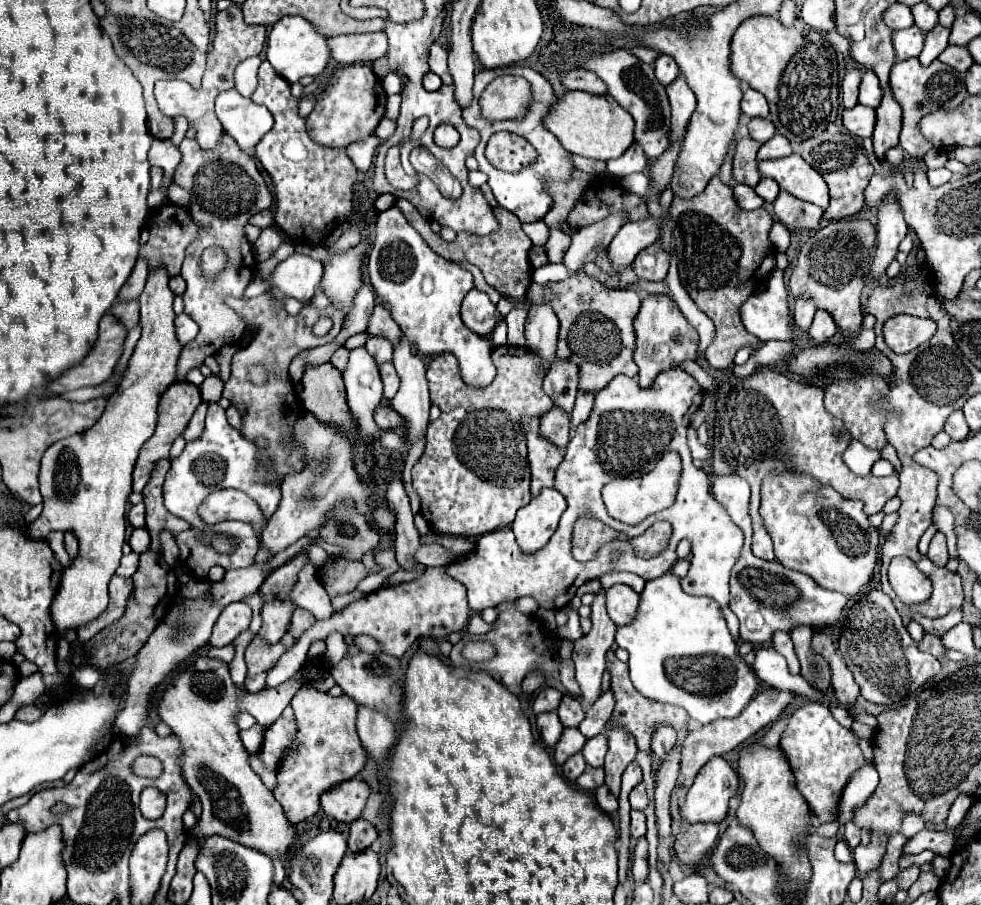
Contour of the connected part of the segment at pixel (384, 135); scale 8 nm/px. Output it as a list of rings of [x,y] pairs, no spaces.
[[[382,118],[380,126],[376,128],[376,136],[382,138],[382,140],[388,140],[394,134],[394,130],[396,130],[396,122],[392,122],[388,118]]]

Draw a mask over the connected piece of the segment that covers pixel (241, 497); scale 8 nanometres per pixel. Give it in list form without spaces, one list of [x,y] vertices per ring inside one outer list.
[[[224,488],[212,492],[200,504],[198,516],[206,524],[218,524],[224,520],[244,520],[244,522],[256,522],[256,526],[264,526],[264,518],[260,518],[260,510],[254,510],[250,518],[252,504],[254,508],[258,508],[256,502],[252,502],[252,498],[248,498],[244,492]]]

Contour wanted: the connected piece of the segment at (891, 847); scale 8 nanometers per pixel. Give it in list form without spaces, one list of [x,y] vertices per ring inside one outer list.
[[[896,834],[888,840],[888,848],[886,848],[886,854],[884,854],[884,860],[882,860],[882,866],[878,870],[882,882],[888,882],[892,880],[896,874],[898,874],[898,860],[900,860],[900,854],[902,854],[902,846],[904,846],[906,838],[902,834]]]

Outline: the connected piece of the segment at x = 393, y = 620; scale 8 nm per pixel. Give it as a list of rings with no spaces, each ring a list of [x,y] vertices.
[[[444,566],[440,568],[426,568],[422,578],[404,582],[398,586],[384,586],[378,592],[368,594],[362,600],[352,602],[344,610],[336,612],[330,622],[316,622],[276,664],[274,670],[268,672],[266,676],[266,686],[264,688],[276,688],[288,678],[292,678],[300,666],[306,662],[308,648],[312,640],[320,638],[324,640],[330,632],[340,632],[340,634],[370,634],[376,636],[376,640],[384,646],[386,654],[392,654],[396,658],[402,658],[402,654],[414,644],[418,636],[440,636],[446,638],[450,632],[458,632],[468,624],[470,618],[470,608],[466,600],[466,586],[452,576],[446,574]]]

